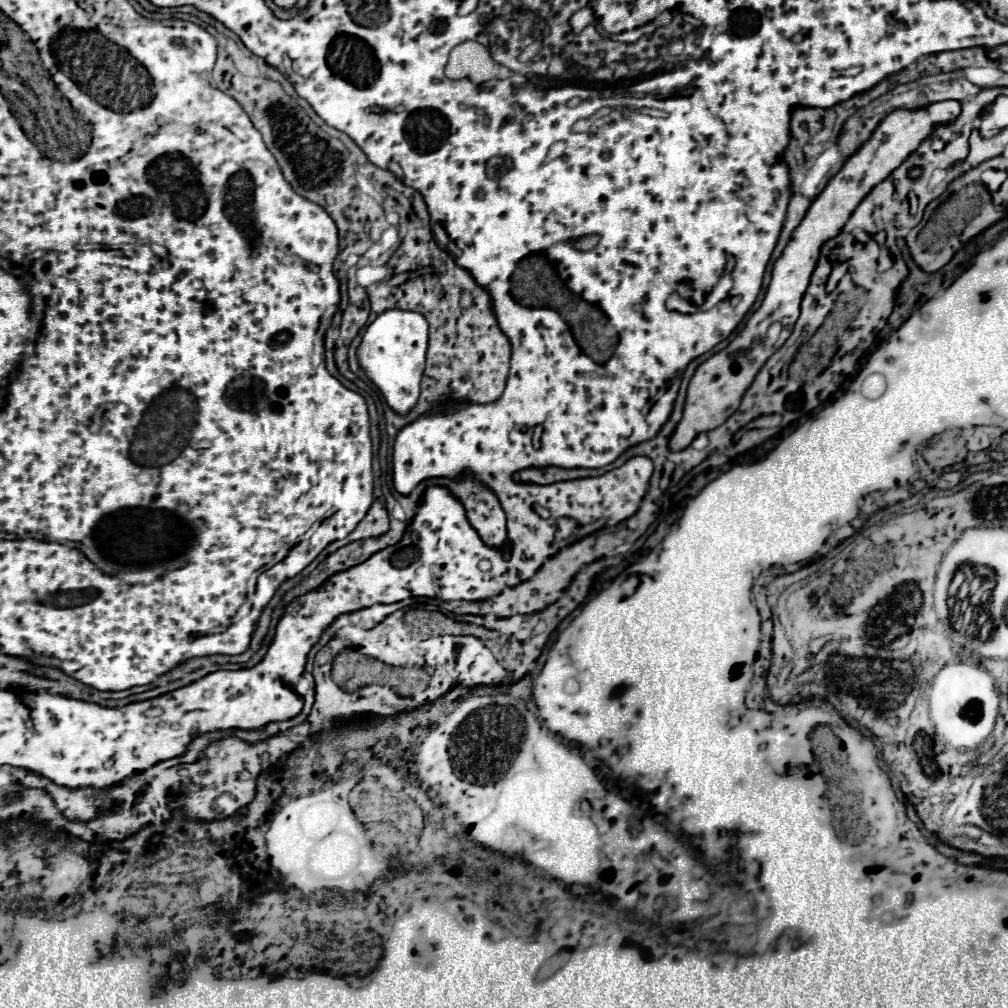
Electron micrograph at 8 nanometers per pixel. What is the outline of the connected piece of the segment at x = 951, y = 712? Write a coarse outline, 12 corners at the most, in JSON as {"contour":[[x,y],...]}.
{"contour":[[973,662],[935,676],[931,718],[957,750],[993,732],[999,690]]}

